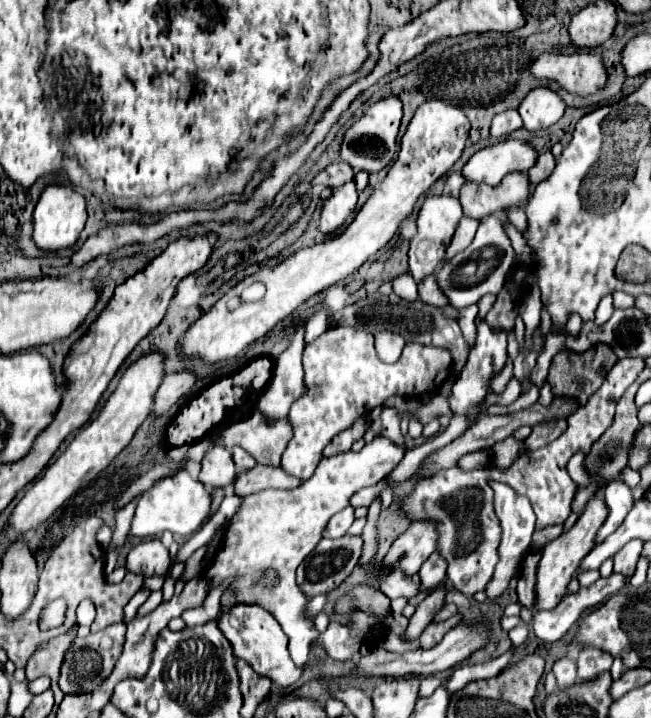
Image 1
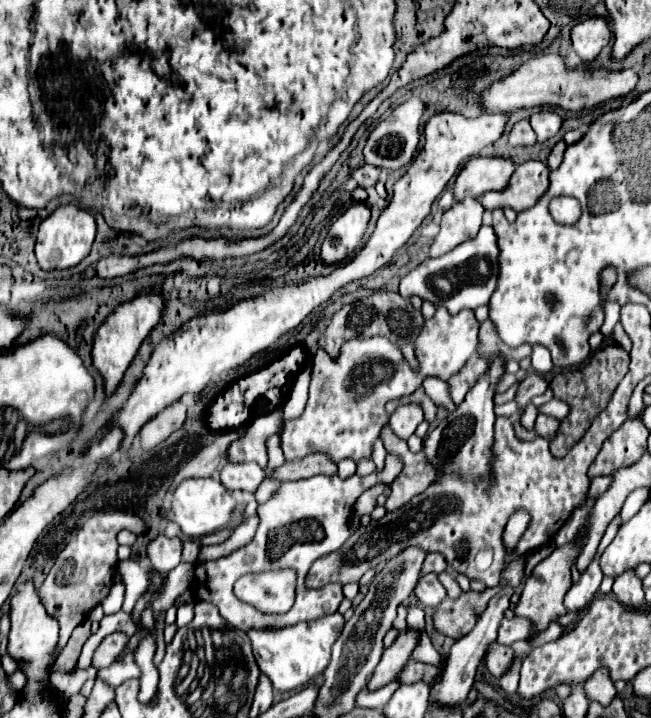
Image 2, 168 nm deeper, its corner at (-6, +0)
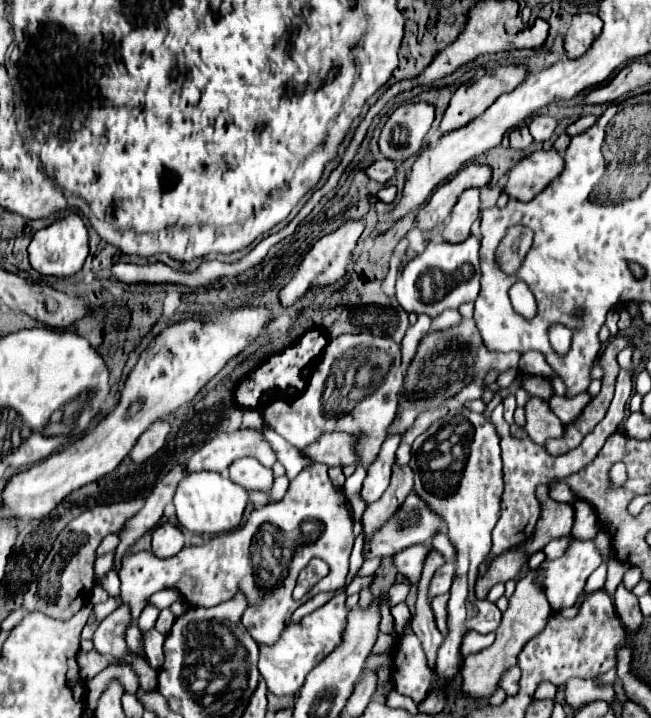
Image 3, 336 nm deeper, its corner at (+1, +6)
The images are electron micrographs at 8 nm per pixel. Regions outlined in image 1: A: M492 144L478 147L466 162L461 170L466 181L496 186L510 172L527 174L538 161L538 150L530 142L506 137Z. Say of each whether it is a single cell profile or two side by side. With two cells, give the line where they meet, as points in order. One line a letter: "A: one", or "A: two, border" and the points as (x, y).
A: one

